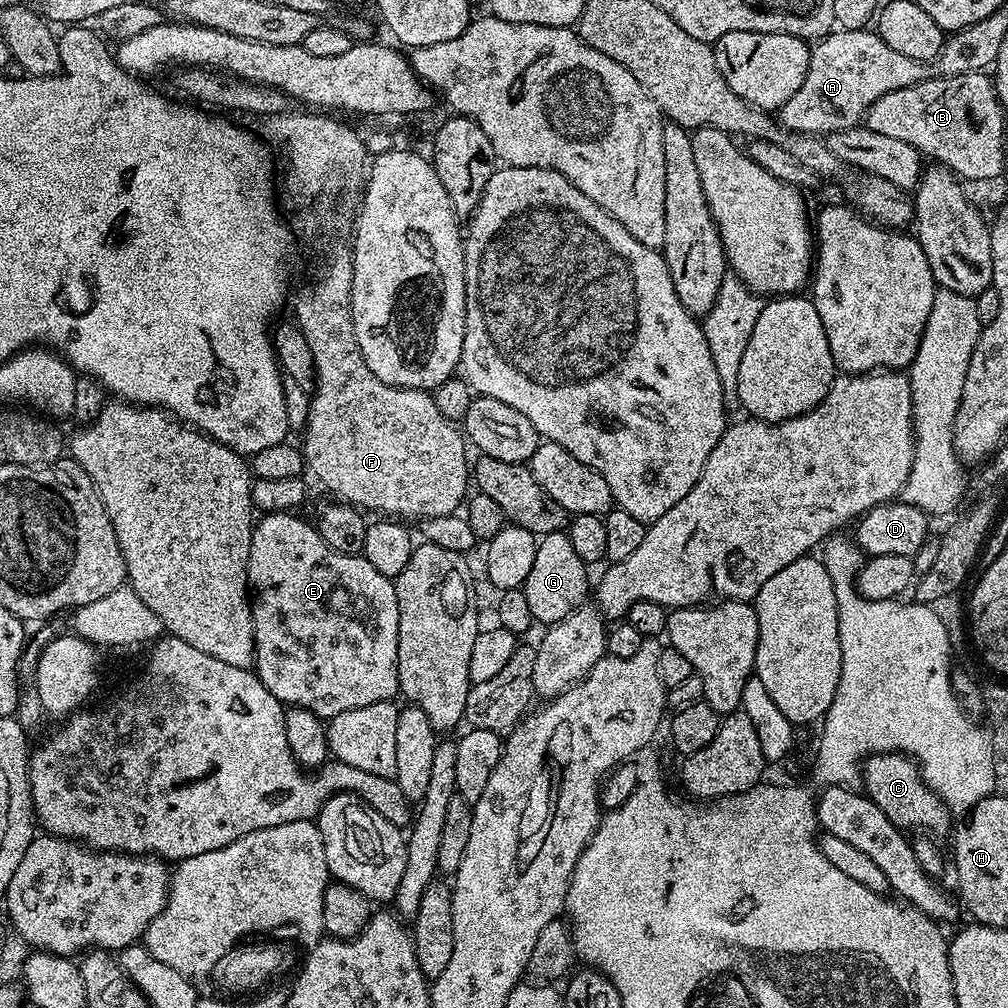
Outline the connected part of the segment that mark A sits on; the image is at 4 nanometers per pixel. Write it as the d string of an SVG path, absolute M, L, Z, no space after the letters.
M833 30L811 49L811 54L802 86L798 86L790 102L778 109L780 123L811 136L823 137L830 132L857 127L878 98L892 90L914 86L930 75L925 61L898 54L898 50L882 42L875 30Z

